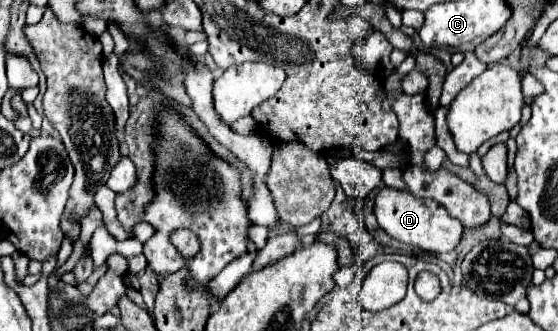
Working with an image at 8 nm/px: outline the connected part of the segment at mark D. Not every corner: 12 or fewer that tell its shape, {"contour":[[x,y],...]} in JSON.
{"contour":[[380,188],[378,226],[430,254],[450,252],[462,224],[438,202]]}

